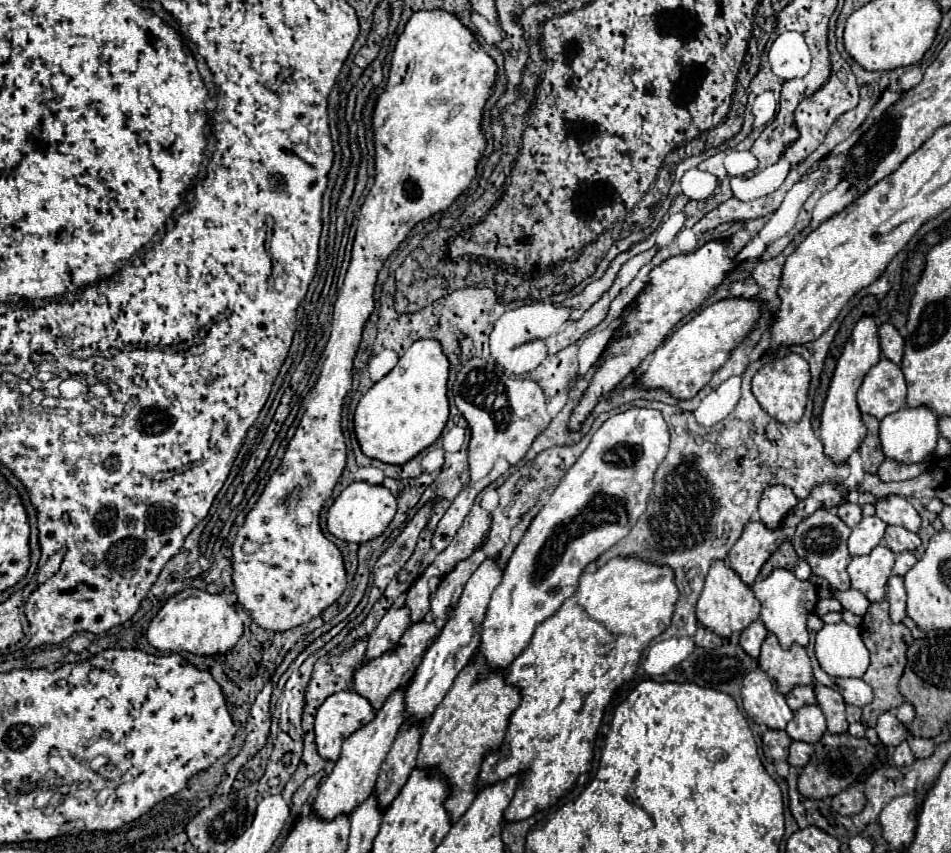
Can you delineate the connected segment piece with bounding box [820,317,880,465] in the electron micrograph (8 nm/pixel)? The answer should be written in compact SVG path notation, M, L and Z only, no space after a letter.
M862 317L856 323L856 327L838 359L838 365L836 365L836 371L834 371L834 377L832 377L832 383L828 389L828 397L824 403L824 411L820 417L820 441L824 445L826 457L830 457L836 465L848 463L850 455L860 449L860 441L864 441L864 437L866 437L866 427L864 427L862 413L856 403L856 393L858 393L858 387L862 385L868 369L874 367L878 361L880 361L878 327L872 317Z

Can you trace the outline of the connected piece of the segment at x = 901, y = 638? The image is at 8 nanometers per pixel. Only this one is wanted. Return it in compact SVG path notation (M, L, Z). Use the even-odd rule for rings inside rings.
M880 601L880 603L872 603L864 617L862 617L862 627L860 627L860 633L862 633L862 641L866 643L866 649L870 651L870 665L862 677L862 681L866 681L872 691L874 691L874 699L870 705L866 705L862 711L862 725L864 727L874 727L876 725L876 719L878 715L886 713L886 711L892 711L896 707L902 705L904 697L900 695L898 691L898 681L904 673L904 665L906 665L906 651L908 651L908 645L912 645L912 635L910 635L910 629L902 623L892 623L890 617L888 617L888 603L886 601Z

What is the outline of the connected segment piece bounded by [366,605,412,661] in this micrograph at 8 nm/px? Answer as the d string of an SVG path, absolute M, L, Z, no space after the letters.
M402 605L398 609L390 607L370 635L368 649L366 649L366 661L372 661L372 659L380 657L382 653L394 649L398 639L402 637L402 633L410 627L410 623L412 623L410 609L406 605Z

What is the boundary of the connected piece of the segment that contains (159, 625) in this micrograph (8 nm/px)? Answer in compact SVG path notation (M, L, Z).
M184 589L170 597L148 627L148 641L158 651L190 651L194 655L226 653L236 645L244 625L234 603L240 606L234 593L229 599L222 595L210 595L202 589Z

